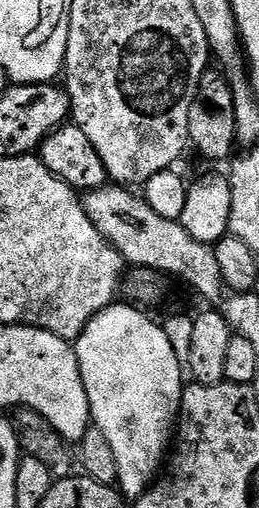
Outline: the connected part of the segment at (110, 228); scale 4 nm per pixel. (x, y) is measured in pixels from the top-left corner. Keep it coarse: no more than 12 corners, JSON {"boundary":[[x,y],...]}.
{"boundary":[[140,194],[84,196],[95,229],[126,264],[182,279],[217,305],[213,247]]}

